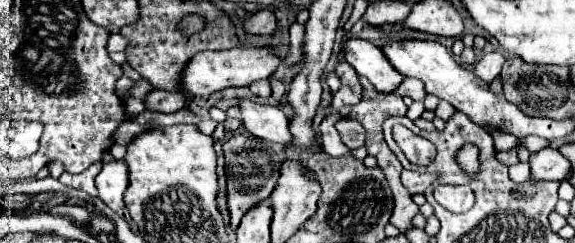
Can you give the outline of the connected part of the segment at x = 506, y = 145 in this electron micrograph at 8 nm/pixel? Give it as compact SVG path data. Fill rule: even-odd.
M491 132L491 136L495 140L497 150L511 150L519 144L519 140L513 134L507 134L507 132Z

